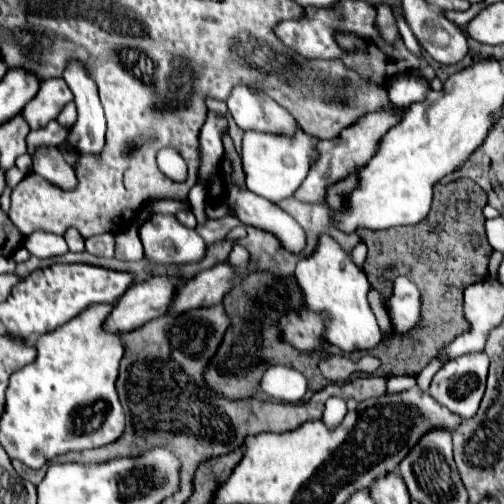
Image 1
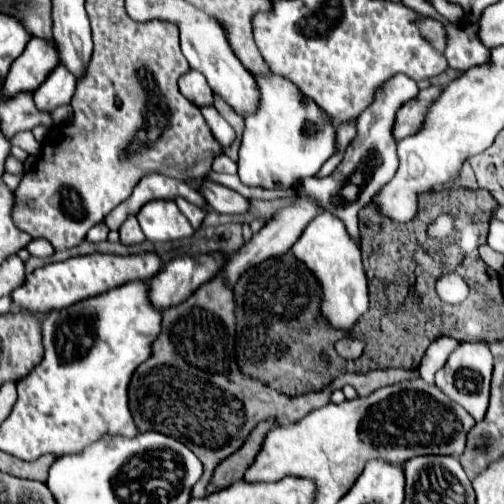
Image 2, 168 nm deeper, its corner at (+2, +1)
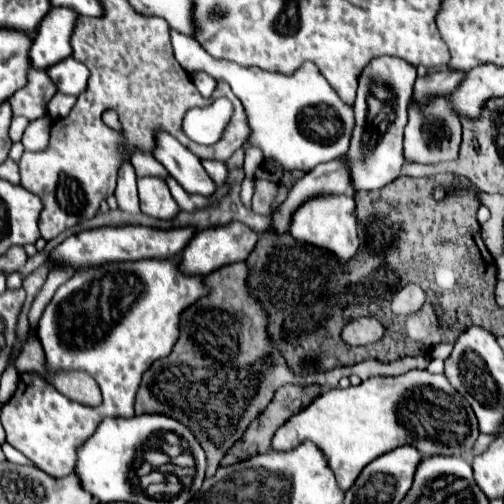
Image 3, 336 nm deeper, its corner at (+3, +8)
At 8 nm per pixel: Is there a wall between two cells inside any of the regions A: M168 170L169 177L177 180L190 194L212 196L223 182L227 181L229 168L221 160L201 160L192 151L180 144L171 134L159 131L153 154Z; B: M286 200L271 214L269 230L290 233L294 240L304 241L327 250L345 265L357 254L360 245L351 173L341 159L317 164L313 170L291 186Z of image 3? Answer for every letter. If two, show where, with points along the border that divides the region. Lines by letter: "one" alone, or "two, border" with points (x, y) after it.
A: two, border (201, 161), (201, 165), (217, 186)
B: two, border (353, 196), (346, 194), (315, 195), (307, 199), (292, 213), (288, 223), (289, 232)

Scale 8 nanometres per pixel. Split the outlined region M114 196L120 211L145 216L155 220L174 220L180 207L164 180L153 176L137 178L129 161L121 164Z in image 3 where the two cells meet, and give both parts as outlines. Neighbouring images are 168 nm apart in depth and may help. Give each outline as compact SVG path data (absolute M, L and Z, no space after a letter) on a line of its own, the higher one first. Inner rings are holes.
M124 161L124 164L121 164L114 196L118 201L117 205L120 211L131 215L139 215L141 213L137 176L129 161Z
M153 176L137 178L137 190L143 215L155 220L170 221L181 212L164 180Z

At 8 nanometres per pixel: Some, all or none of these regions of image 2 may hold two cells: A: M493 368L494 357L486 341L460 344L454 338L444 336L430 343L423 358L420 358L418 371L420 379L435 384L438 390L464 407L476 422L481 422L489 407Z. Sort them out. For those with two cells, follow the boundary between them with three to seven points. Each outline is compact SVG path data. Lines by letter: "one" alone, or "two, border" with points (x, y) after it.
A: two, border (460, 344), (448, 355), (446, 361), (434, 374), (435, 383)

